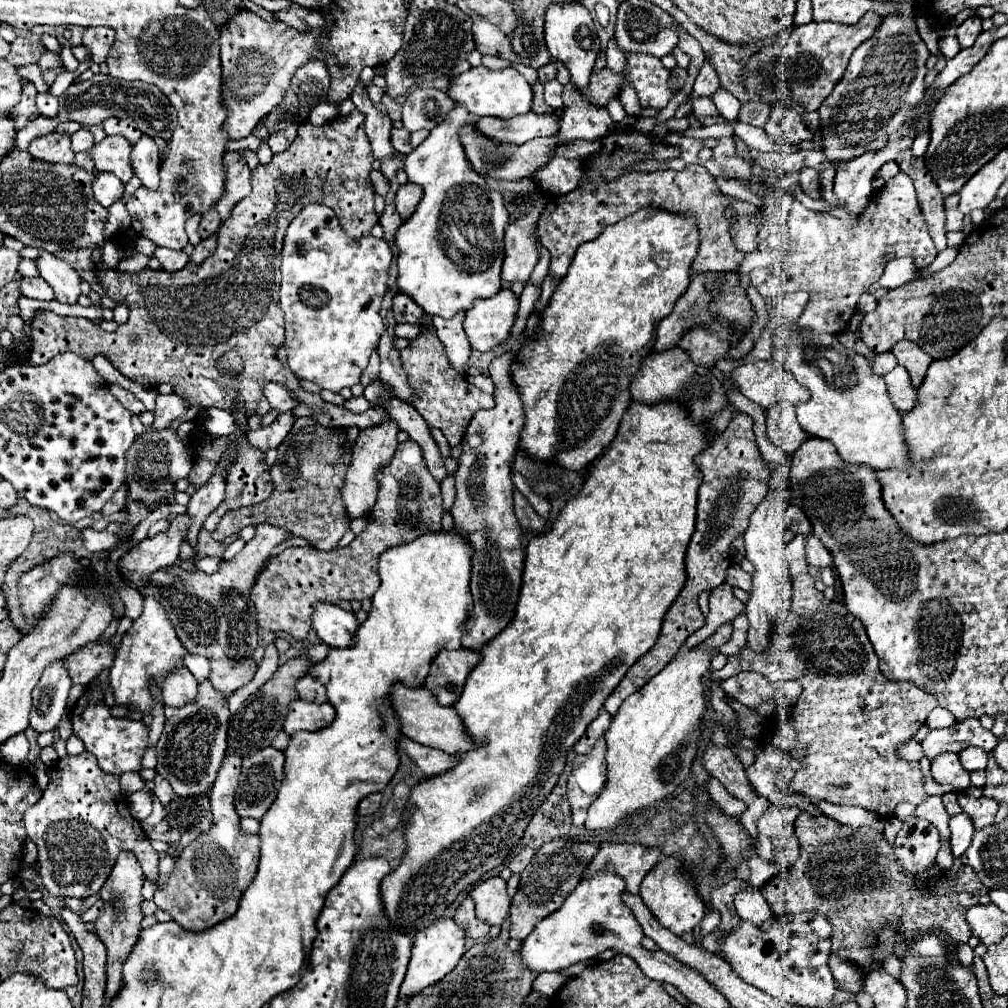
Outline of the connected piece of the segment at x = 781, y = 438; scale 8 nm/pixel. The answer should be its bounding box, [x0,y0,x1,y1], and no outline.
[767,401,809,455]

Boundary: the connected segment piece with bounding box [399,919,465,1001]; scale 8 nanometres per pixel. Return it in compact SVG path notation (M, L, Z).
M453 919L435 921L429 927L425 927L425 931L419 931L413 941L411 961L409 961L401 991L399 991L399 999L407 1001L417 991L423 991L425 987L443 979L457 965L457 961L461 959L463 953L465 953L465 933L463 933L463 927L459 927Z

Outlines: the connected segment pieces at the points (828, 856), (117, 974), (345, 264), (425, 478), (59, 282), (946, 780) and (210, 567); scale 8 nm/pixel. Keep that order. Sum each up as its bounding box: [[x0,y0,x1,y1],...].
[[761,813,989,971],[95,851,143,1001],[279,203,393,393],[251,443,443,639],[35,249,81,303],[931,753,969,789],[197,557,223,573]]

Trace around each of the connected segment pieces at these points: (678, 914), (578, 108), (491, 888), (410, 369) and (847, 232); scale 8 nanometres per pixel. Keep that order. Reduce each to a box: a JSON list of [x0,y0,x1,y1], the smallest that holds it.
[[639,857,705,937],[559,81,613,143],[469,877,511,925],[401,325,495,447],[757,171,937,333]]

